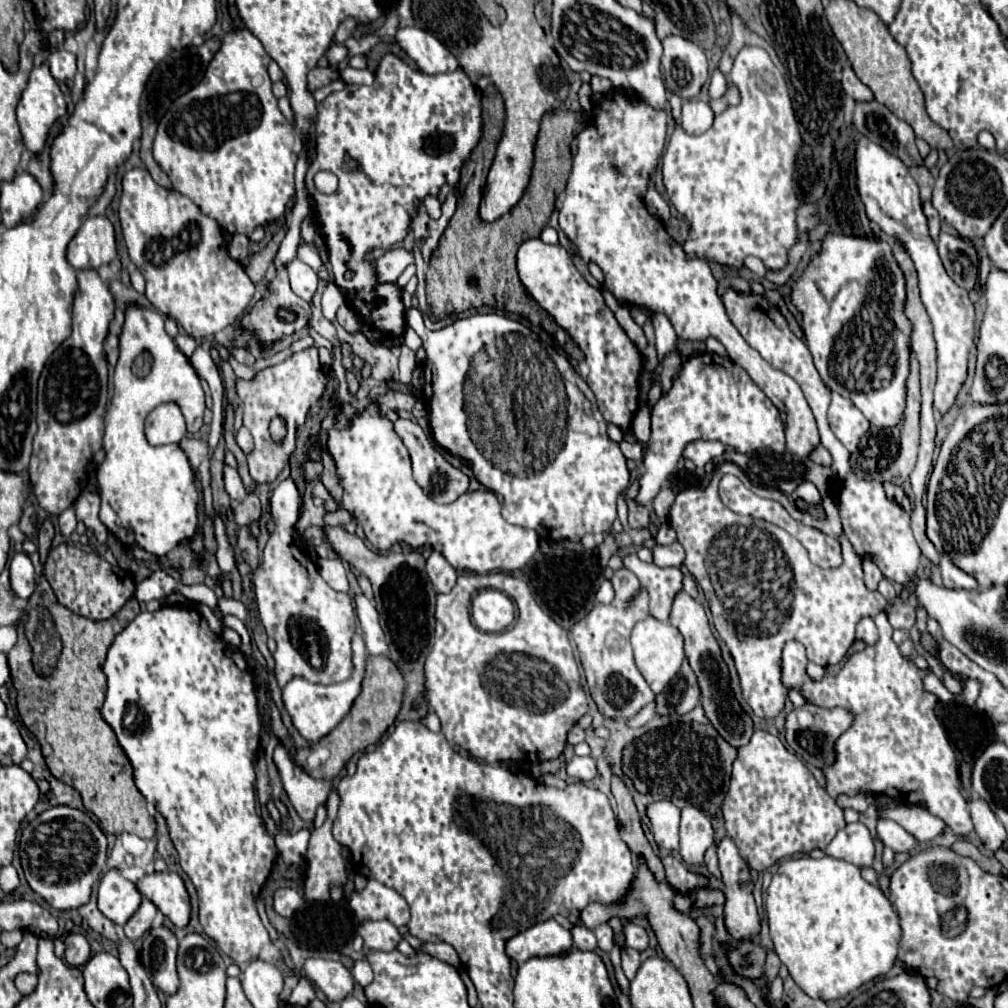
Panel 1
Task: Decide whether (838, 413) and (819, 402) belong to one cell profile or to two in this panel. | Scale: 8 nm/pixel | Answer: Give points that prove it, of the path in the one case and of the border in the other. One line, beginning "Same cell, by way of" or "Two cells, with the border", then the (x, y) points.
Two cells, with the border (831, 392), (831, 403), (827, 412), (828, 423), (834, 435), (851, 452)

